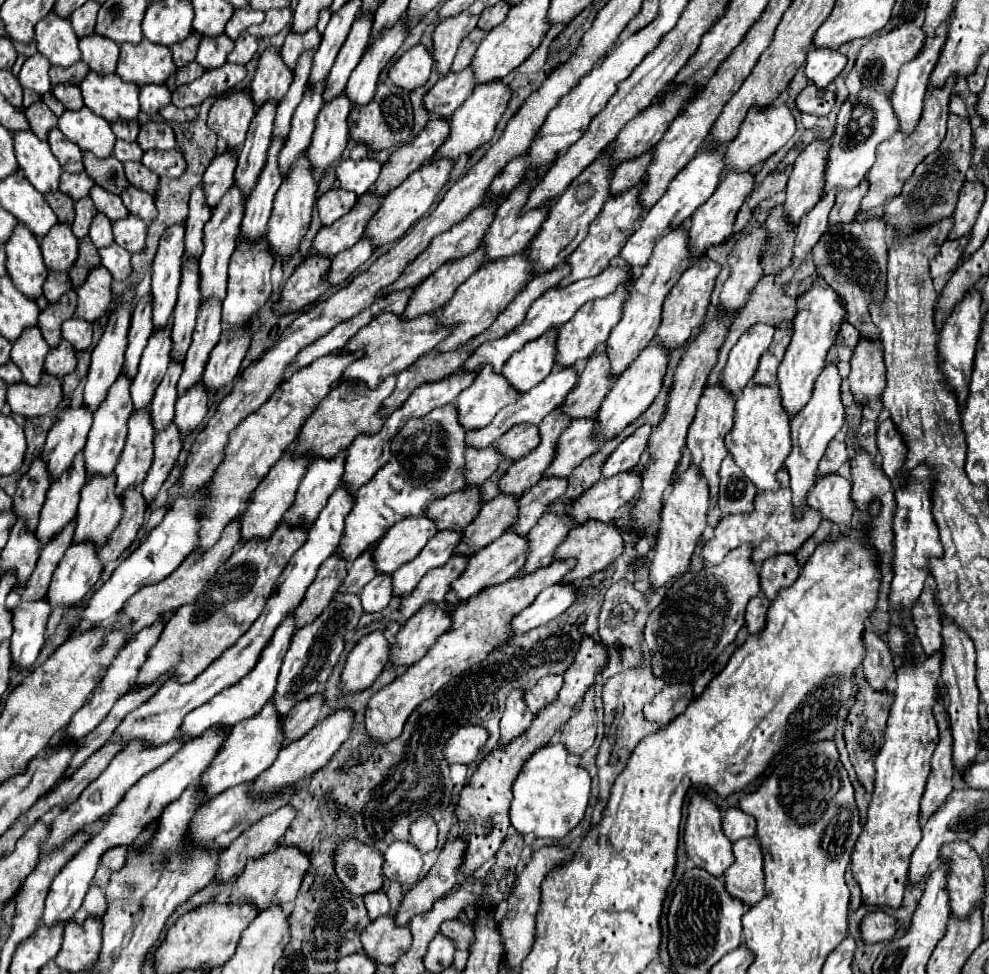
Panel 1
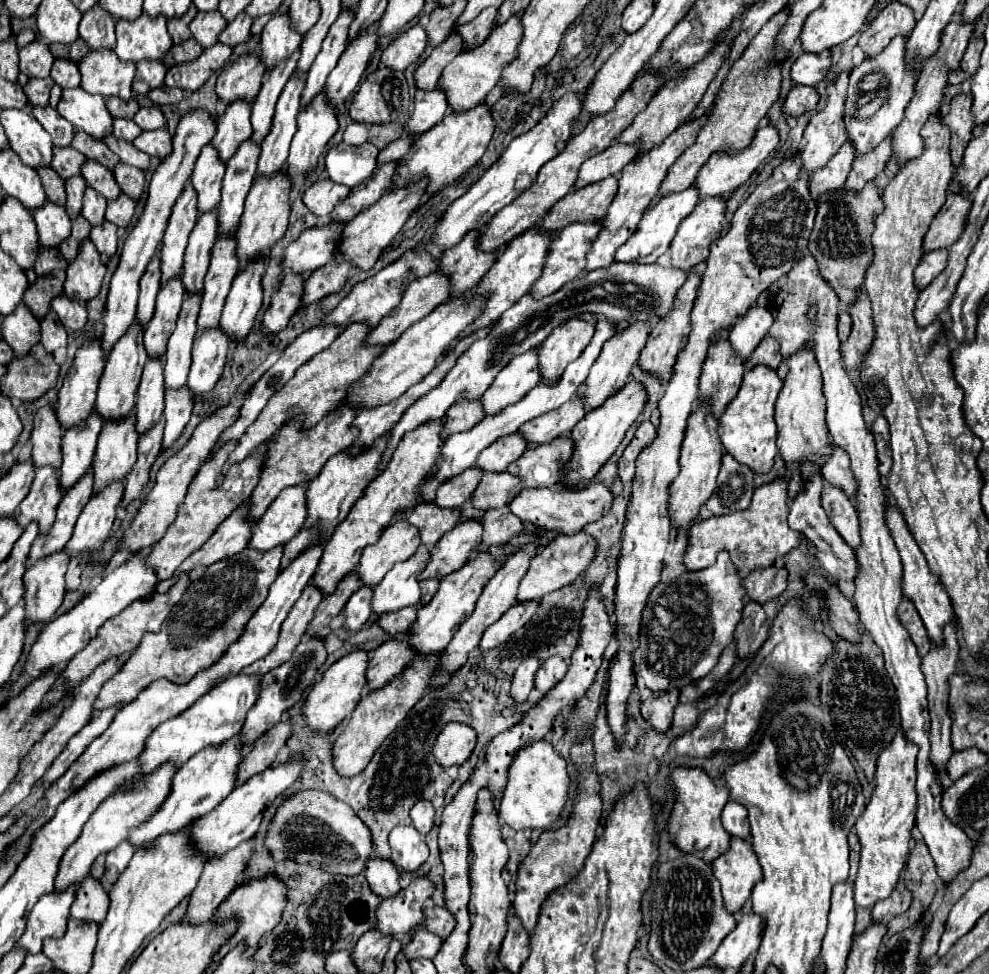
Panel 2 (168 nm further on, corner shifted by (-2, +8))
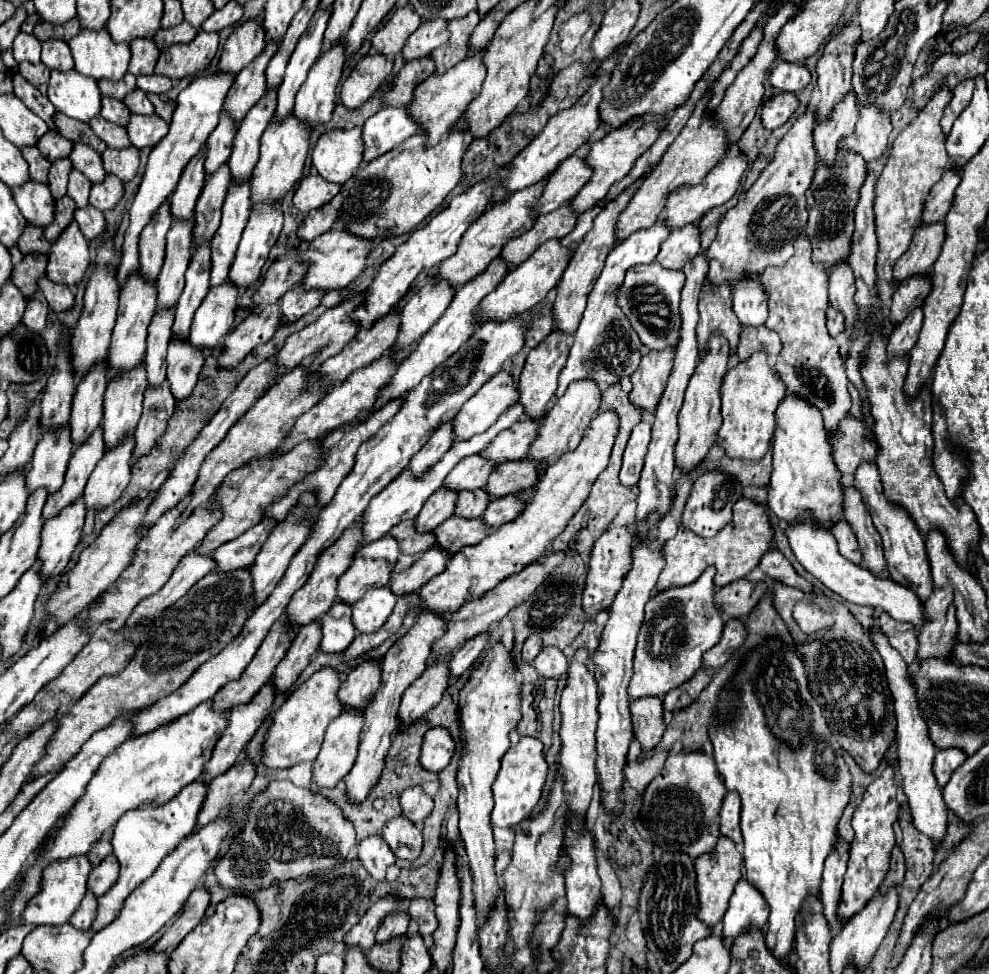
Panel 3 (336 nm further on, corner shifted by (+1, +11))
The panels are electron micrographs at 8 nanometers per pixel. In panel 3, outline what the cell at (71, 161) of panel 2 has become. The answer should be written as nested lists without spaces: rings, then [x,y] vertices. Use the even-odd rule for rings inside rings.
[[[47,131],[45,139],[41,139],[41,143],[37,145],[41,155],[49,161],[57,161],[61,157],[69,157],[73,151],[73,143],[65,137],[61,137],[57,131]]]

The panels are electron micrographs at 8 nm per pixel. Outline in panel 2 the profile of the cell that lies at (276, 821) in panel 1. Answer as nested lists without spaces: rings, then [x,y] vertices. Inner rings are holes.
[[[246,840],[240,846],[236,846],[234,850],[226,852],[222,858],[206,862],[204,872],[198,880],[198,886],[194,888],[194,892],[188,898],[186,922],[196,926],[196,924],[202,924],[202,922],[208,922],[214,918],[214,912],[220,906],[220,902],[224,902],[230,896],[230,892],[238,886],[238,880],[244,878],[244,868],[246,868],[246,862],[252,858],[252,854],[254,854],[254,840]]]

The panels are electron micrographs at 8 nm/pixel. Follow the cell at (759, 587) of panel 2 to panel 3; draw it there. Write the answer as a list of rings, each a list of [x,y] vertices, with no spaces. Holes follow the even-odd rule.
[[[737,579],[717,591],[717,601],[721,601],[721,609],[725,609],[727,617],[747,617],[751,609],[759,603],[759,599],[767,593],[767,583]]]

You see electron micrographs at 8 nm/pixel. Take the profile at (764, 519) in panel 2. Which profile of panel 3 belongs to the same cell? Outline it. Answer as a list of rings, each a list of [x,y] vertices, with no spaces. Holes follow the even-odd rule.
[[[739,499],[733,511],[733,521],[727,523],[715,537],[705,539],[693,533],[687,527],[679,527],[677,535],[669,539],[663,549],[665,549],[665,569],[661,571],[661,577],[657,581],[657,589],[669,587],[669,585],[687,585],[693,583],[709,565],[717,567],[715,583],[717,587],[723,587],[735,579],[745,577],[749,571],[753,571],[761,557],[771,549],[775,529],[769,521],[767,515],[767,505],[757,503],[753,499]]]

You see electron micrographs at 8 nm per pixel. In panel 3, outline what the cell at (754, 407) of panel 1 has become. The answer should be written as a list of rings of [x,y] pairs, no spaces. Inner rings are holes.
[[[753,353],[753,357],[749,357],[747,361],[731,367],[721,387],[723,425],[719,429],[717,445],[723,447],[733,459],[759,461],[769,451],[775,429],[773,415],[785,393],[785,383],[777,377],[777,371],[769,365],[765,353]]]

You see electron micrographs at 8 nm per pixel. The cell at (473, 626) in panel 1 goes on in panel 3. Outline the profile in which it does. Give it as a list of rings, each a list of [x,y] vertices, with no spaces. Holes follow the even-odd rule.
[[[345,709],[327,727],[323,747],[315,759],[311,791],[317,791],[319,787],[335,787],[353,769],[363,721],[363,709]]]

